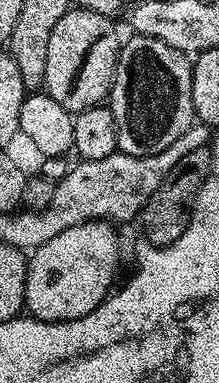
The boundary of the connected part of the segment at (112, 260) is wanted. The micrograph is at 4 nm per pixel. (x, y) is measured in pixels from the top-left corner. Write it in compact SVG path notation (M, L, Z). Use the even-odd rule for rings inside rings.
M107 221L73 225L65 229L65 233L57 233L57 237L45 241L45 245L36 247L30 252L25 285L25 307L34 318L42 319L44 323L65 323L69 319L85 317L103 304L103 300L112 290L115 266L119 263L119 243L115 240L114 229L116 230Z

